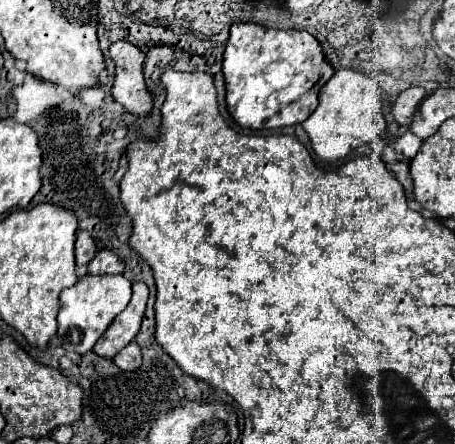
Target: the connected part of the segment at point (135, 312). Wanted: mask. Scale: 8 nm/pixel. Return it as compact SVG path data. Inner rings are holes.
M143 282L133 284L133 296L131 296L129 306L111 322L107 332L95 344L93 352L97 352L103 358L113 358L121 348L125 348L135 338L141 326L141 318L145 314L147 294L149 292Z

